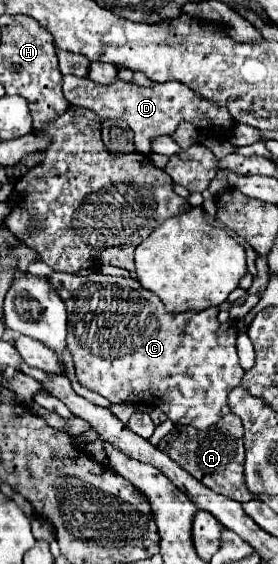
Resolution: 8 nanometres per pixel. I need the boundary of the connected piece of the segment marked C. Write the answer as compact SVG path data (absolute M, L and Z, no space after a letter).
M51 272L47 282L67 306L67 348L73 356L75 374L81 386L105 396L111 404L133 402L159 406L173 424L189 424L199 430L217 424L229 412L227 394L239 384L243 368L235 350L237 326L235 322L219 324L217 308L201 312L167 312L165 304L135 278L105 276L101 272L91 272L87 276Z

